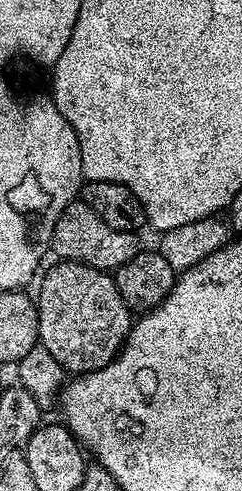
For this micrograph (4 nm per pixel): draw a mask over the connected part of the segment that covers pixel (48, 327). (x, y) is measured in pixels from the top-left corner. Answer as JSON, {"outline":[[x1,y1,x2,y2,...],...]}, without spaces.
{"outline":[[59,260,54,264,56,266,47,275,46,273,42,275,43,283,39,286,39,294,37,293,38,345,47,349,60,368,68,375,78,376,105,368,118,358,120,350,123,349,127,341,127,333,133,325,133,312,125,304,114,277,108,271,86,266,84,262]]}

